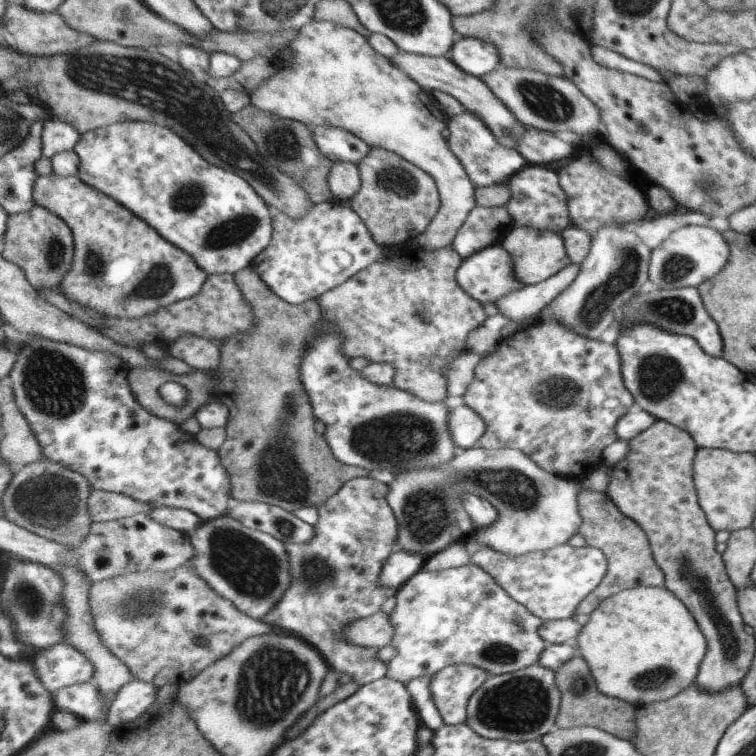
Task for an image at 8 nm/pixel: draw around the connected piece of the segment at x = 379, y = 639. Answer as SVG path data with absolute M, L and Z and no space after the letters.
M378 611L372 617L360 618L343 631L343 639L363 647L388 646L395 636L389 615Z

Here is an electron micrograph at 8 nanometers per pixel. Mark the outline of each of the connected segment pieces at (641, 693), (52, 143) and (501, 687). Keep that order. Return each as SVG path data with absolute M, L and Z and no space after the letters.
M644 585L623 588L600 602L581 627L577 647L596 679L598 690L634 706L667 701L688 689L696 681L708 652L707 638L689 607L665 586Z
M50 118L44 133L44 154L54 158L63 152L76 150L82 133L66 121Z
M540 664L512 673L490 676L474 696L478 698L470 702L470 722L465 722L465 724L468 724L480 736L516 742L535 741L558 728L556 721L561 705L561 691L555 681L555 672Z

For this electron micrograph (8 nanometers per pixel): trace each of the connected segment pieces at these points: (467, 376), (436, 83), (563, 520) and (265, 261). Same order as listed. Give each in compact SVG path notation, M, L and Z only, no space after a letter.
M470 351L460 353L446 368L446 398L463 397L471 384L477 364L483 357Z
M402 51L388 58L388 60L423 87L435 89L436 92L442 91L457 98L464 105L466 111L477 115L493 131L498 140L507 147L514 149L517 141L522 138L526 126L517 119L517 116L490 90L490 87L481 78L466 74L466 71L456 66L449 58Z
M480 446L469 449L456 447L455 450L456 456L440 463L438 469L426 466L425 469L400 471L394 474L394 481L387 484L389 505L400 521L396 548L422 553L426 560L454 541L465 540L458 521L458 510L462 508L460 492L473 493L488 500L499 512L497 522L484 531L475 530L466 539L468 544L480 541L482 545L511 555L553 548L568 543L581 528L577 499L580 492L607 493L610 486L612 467L605 463L596 467L584 480L573 482L544 472L528 456L516 450Z
M337 200L315 204L315 206L311 209L311 212L301 219L290 218L289 215L284 213L276 214L273 220L273 227L274 234L272 240L269 242L268 248L266 248L266 250L264 250L264 252L262 252L262 254L260 254L260 256L258 256L248 267L254 269L256 274L259 274L262 282L265 282L266 286L269 287L275 295L291 305L299 305L300 303L312 299L318 300L318 298L322 297L325 293L328 293L330 289L334 289L338 285L345 283L349 278L356 276L362 269L365 269L378 261L387 261L388 259L395 257L394 248L386 248L384 244L378 243L376 238L372 235L371 229L366 226L361 217L357 215L353 209L348 206L348 204Z

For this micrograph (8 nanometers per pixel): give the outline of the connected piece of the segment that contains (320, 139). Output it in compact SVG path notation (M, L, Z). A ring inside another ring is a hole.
M313 127L312 134L318 148L332 160L332 163L348 161L358 165L371 149L363 139L338 127Z

